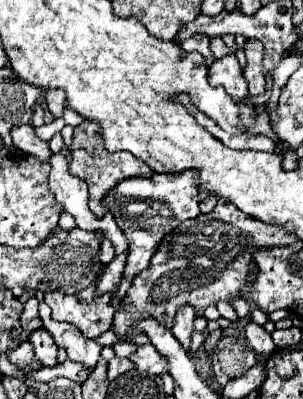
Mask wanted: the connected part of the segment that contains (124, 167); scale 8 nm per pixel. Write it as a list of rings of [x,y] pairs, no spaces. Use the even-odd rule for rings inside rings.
[[[84,119],[78,127],[74,127],[74,143],[70,145],[70,151],[72,151],[72,155],[70,155],[70,173],[88,183],[90,211],[96,217],[102,217],[102,215],[108,213],[106,205],[104,205],[104,195],[108,195],[122,179],[152,175],[150,167],[146,167],[146,163],[142,163],[138,157],[134,157],[126,151],[118,151],[118,153],[106,151],[104,143],[102,143],[102,131],[100,131],[98,123],[94,123],[92,119]]]

